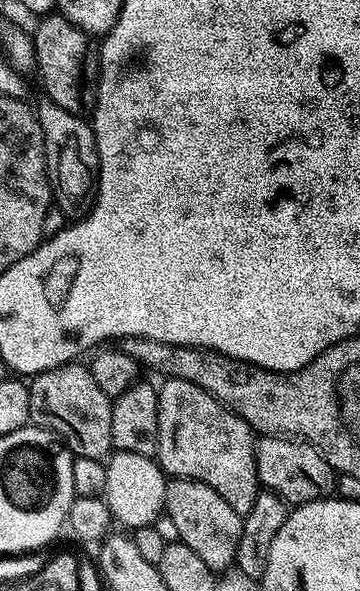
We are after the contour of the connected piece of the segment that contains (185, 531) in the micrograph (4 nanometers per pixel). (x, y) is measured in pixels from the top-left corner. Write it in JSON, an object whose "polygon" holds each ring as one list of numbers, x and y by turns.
{"polygon":[[172,478,168,480,164,506,166,515,174,518,174,526,178,526,179,543,190,546,190,550,194,550,194,554,198,554,198,558,202,558,202,562,206,562,206,566,210,566,212,571,217,574,233,567,240,535,244,529,244,521,232,509,230,502,226,502,226,498,222,498,214,490,210,490,210,486,206,486,197,480,177,480]]}

